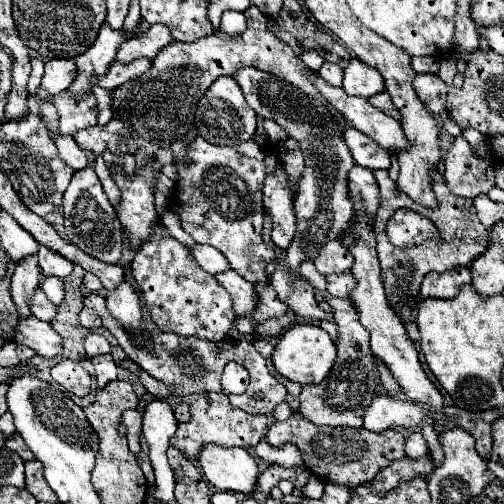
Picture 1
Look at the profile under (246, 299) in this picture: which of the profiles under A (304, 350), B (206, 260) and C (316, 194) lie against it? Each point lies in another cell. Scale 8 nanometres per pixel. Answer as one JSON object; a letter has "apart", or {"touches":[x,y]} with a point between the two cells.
{"A":"apart","B":{"touches":[223,271]},"C":"apart"}

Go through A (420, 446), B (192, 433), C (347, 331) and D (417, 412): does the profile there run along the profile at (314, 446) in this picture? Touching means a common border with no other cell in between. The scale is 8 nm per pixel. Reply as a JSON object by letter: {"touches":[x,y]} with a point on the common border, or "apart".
{"A":{"touches":[404,448]},"B":{"touches":[267,428]},"C":{"touches":[326,426]},"D":{"touches":[379,432]}}

